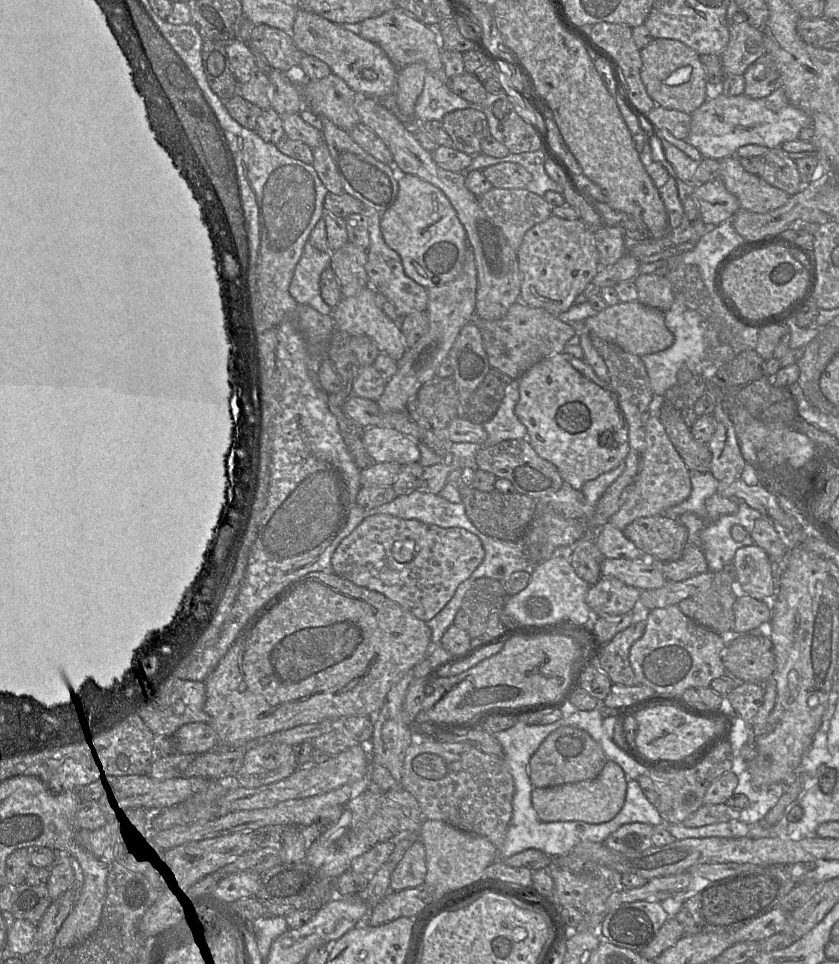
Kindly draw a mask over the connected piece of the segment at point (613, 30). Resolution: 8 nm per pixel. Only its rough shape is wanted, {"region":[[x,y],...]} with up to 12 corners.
{"region":[[627,25],[589,26],[593,41],[617,61],[633,104],[656,104],[641,80],[642,60]]}

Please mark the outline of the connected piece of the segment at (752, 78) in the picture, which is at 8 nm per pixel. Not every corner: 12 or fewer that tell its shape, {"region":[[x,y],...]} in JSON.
{"region":[[769,54],[745,71],[744,95],[760,99],[781,88]]}

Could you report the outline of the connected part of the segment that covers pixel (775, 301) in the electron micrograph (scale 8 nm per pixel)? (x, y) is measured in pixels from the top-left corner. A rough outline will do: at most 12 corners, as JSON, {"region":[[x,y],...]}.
{"region":[[781,245],[731,263],[726,293],[748,322],[781,313],[807,271]]}

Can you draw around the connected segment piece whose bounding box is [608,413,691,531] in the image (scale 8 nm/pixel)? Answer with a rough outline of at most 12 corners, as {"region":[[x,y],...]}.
{"region":[[653,413],[641,470],[608,523],[623,531],[691,493],[690,471]]}

